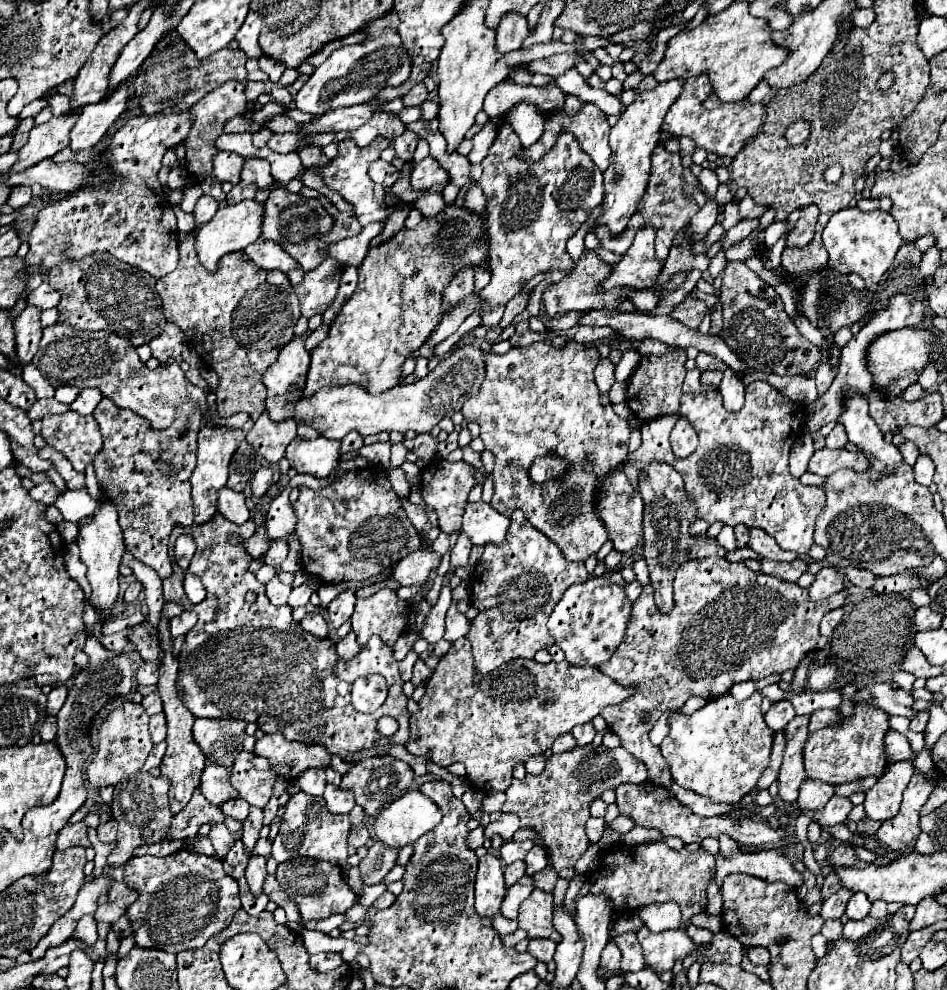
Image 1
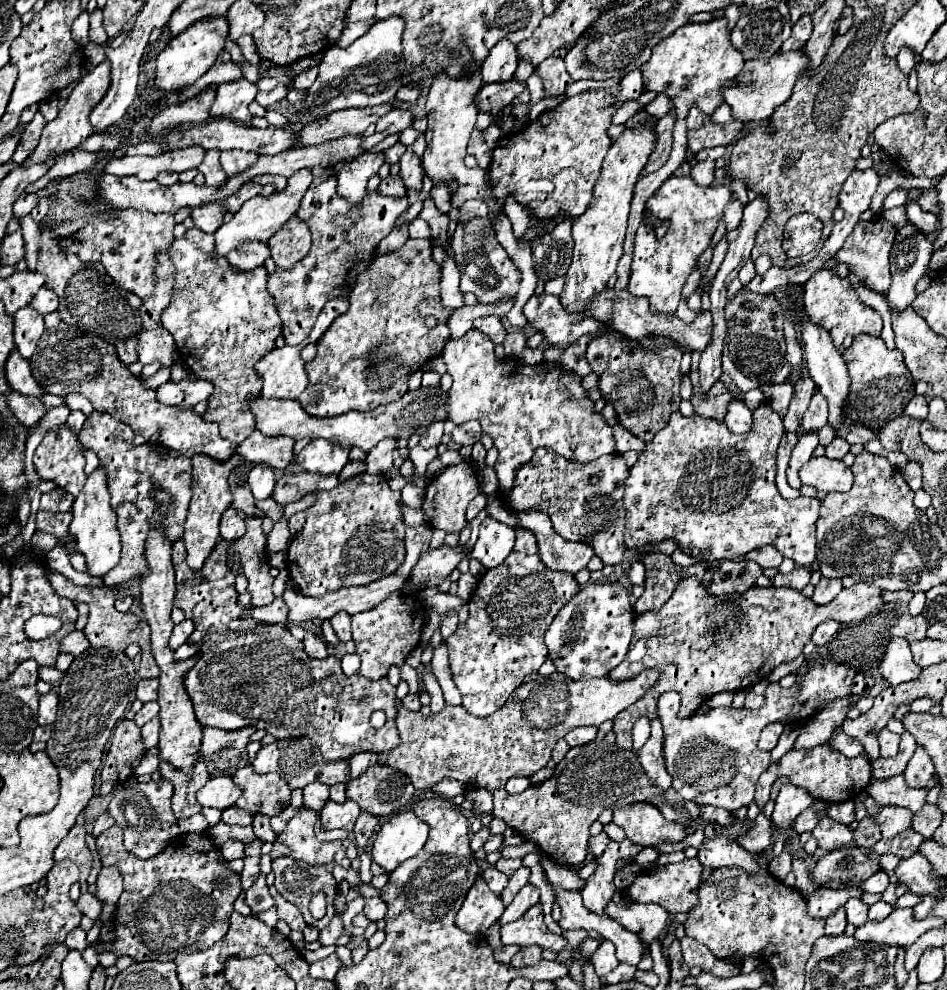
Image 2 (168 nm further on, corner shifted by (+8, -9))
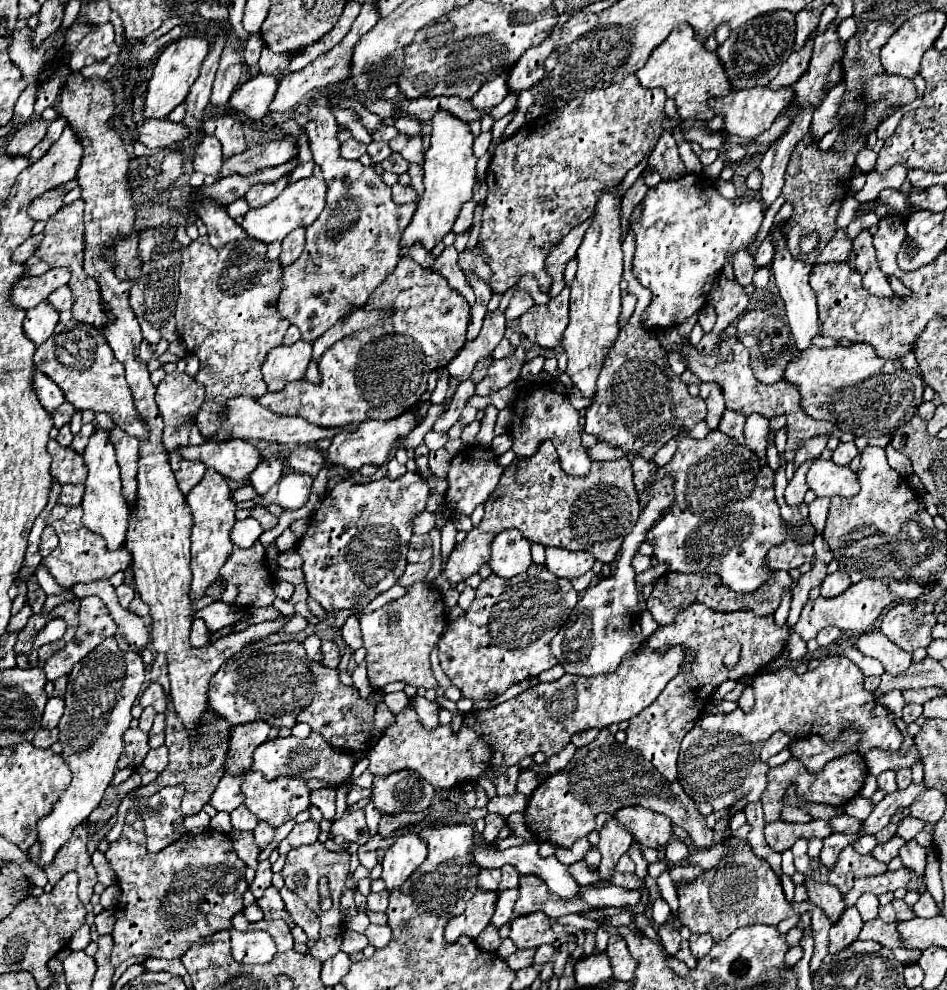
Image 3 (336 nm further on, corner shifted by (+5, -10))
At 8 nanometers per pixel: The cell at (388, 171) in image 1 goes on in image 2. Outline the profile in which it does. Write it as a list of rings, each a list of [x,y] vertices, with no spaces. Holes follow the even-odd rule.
[[[386,177],[382,179],[378,191],[382,195],[394,195],[394,197],[404,197],[406,195],[406,187],[404,187],[404,181],[400,177]]]

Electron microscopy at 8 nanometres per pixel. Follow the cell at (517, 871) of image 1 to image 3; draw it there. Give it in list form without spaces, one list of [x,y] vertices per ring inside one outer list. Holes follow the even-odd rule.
[[[481,868],[481,872],[479,872],[479,888],[495,892],[499,882],[501,882],[501,870],[497,870],[497,868]]]

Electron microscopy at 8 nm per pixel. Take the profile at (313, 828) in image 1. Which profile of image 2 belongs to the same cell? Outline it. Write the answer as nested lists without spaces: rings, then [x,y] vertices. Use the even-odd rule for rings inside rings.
[[[302,807],[298,815],[294,815],[284,831],[276,837],[274,849],[270,853],[272,859],[278,857],[294,857],[298,861],[306,861],[310,865],[326,865],[334,859],[334,853],[342,847],[340,841],[324,843],[316,839],[314,823],[318,821],[318,813]]]

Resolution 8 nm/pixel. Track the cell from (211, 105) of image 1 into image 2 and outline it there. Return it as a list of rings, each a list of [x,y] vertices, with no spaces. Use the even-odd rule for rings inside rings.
[[[246,79],[230,81],[218,85],[218,97],[212,105],[212,115],[224,115],[228,119],[238,119],[238,117],[248,117],[252,119],[248,105],[256,99],[258,87],[256,83],[250,83]]]

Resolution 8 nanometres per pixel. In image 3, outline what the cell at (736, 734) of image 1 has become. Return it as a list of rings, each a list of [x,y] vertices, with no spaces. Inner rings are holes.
[[[827,656],[821,660],[821,664],[815,670],[809,670],[805,674],[797,674],[793,668],[757,674],[757,678],[753,680],[753,690],[755,690],[755,708],[749,714],[741,712],[739,708],[729,714],[703,714],[699,722],[681,740],[677,780],[697,804],[709,802],[713,810],[729,810],[741,800],[747,804],[757,802],[767,786],[767,770],[769,770],[769,766],[759,760],[759,752],[765,740],[777,730],[789,734],[791,738],[799,738],[801,734],[819,734],[827,740],[833,740],[843,728],[859,726],[861,728],[861,742],[859,742],[861,754],[869,748],[881,748],[887,752],[897,752],[901,748],[903,734],[897,730],[897,726],[891,720],[875,718],[871,714],[875,708],[873,694],[863,688],[863,672],[859,670],[859,666],[855,666],[845,656]]]

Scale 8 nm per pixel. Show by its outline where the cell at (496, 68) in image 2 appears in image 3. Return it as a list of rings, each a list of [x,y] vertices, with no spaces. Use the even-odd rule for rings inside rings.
[[[509,70],[501,72],[491,82],[485,82],[485,86],[481,86],[481,90],[471,98],[473,106],[479,110],[491,110],[493,106],[497,106],[509,92],[509,86],[505,86],[507,76],[509,76]]]

